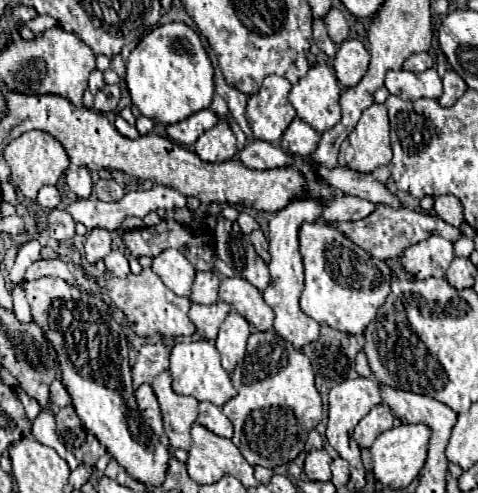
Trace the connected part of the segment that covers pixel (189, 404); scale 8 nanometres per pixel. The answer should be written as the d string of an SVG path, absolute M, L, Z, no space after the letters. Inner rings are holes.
M164 370L152 382L152 390L162 408L164 430L170 440L170 448L172 450L176 450L176 448L188 450L192 444L190 426L196 422L196 416L198 416L198 400L194 396L176 394L170 384L172 384L170 372Z

